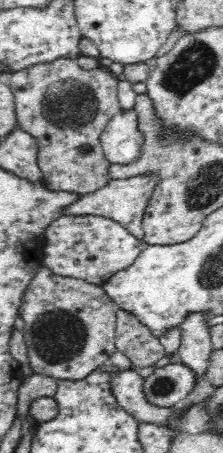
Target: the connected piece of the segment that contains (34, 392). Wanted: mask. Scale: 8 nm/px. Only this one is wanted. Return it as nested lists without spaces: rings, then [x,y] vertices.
[[[35,374],[27,377],[19,388],[17,411],[21,419],[23,419],[23,427],[29,427],[26,421],[26,413],[30,409],[30,405],[35,398],[49,396],[53,397],[59,389],[59,380],[57,378]]]

